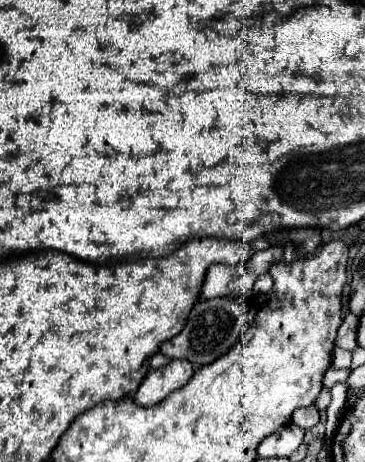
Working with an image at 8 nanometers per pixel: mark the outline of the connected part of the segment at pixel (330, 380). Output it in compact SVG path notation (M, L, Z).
M329 368L329 370L325 372L323 384L325 384L327 388L331 388L331 386L335 386L337 382L345 382L347 376L349 376L349 370L333 370L333 368Z

